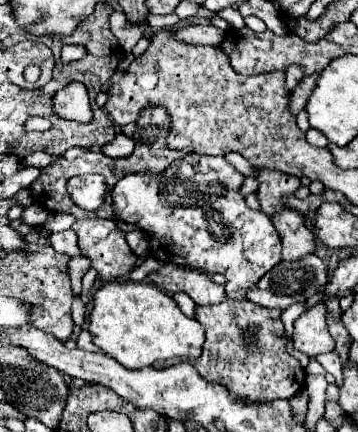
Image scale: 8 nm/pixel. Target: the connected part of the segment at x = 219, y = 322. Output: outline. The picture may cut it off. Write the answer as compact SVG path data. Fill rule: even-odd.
M221 301L217 305L197 305L195 319L205 327L205 345L203 345L203 377L209 381L223 383L233 397L241 401L273 401L273 399L291 399L305 383L305 371L297 359L293 359L283 347L289 339L281 323L281 309L265 309L249 301Z

